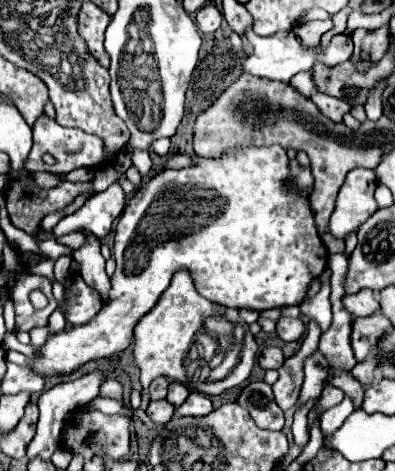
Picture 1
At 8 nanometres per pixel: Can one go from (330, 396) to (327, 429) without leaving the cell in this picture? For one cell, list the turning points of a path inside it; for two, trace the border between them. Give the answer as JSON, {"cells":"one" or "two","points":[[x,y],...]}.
{"cells":"two","points":[[320,416],[322,413],[324,413],[324,411],[328,411],[330,407],[337,405],[339,402],[342,402],[342,399],[344,399],[345,395]]}

